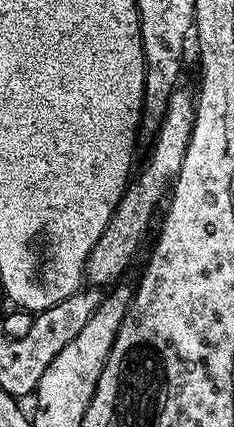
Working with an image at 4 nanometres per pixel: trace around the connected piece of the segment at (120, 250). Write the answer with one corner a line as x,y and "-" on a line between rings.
184,87
177,88
174,95
170,95
170,103
166,107
166,115
160,124
160,130
154,135
156,141
144,166
129,180
110,223
106,223
106,231
94,243
94,251
84,264
84,275
87,284
92,287
112,287
121,280
120,277
127,271
144,241
144,235
148,231
148,224
152,221
152,215
156,208
161,208
170,186
176,180
178,171
182,167
182,159
186,155
186,147
190,143
190,135
194,127
194,115
196,114
196,102
191,92
187,93

